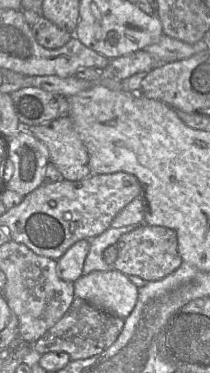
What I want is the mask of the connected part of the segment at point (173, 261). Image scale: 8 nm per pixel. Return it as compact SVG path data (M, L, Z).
M144 223L122 235L115 244L118 256L113 268L127 276L138 276L146 282L158 281L176 271L183 260L178 252L177 234L174 230Z

